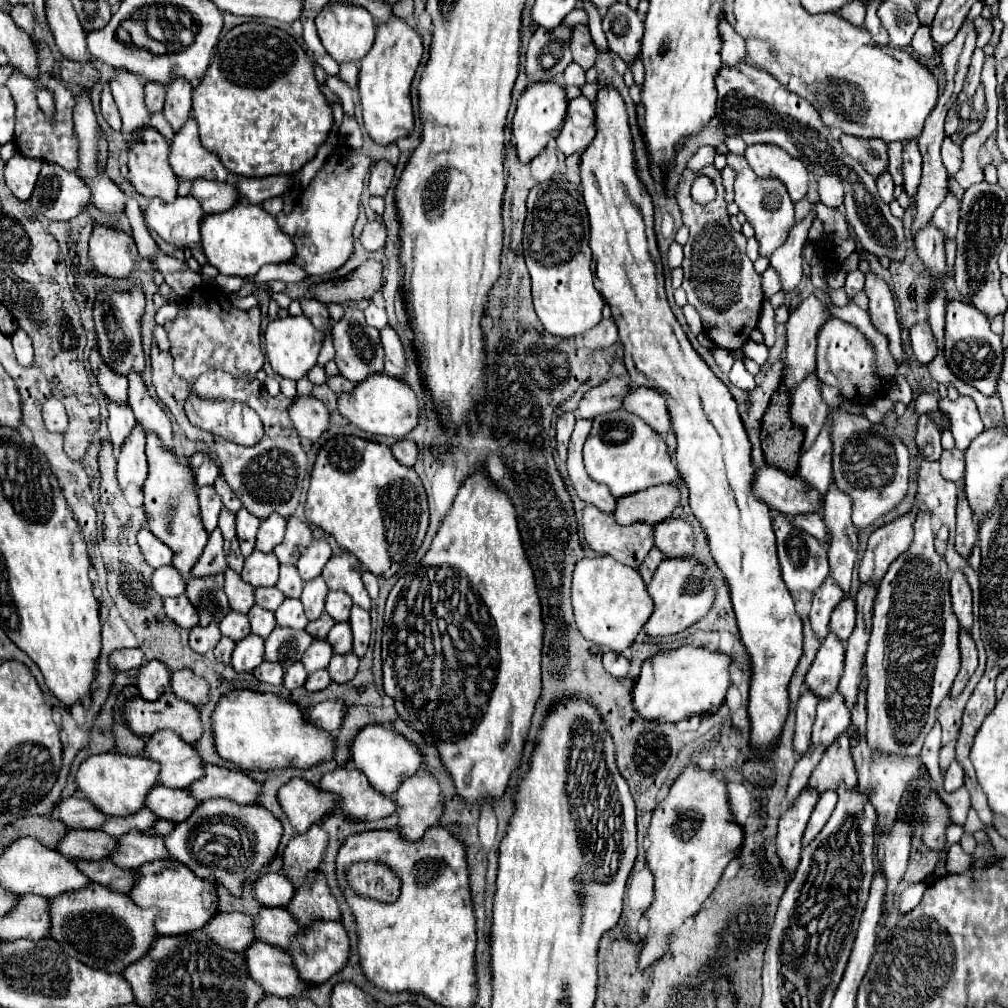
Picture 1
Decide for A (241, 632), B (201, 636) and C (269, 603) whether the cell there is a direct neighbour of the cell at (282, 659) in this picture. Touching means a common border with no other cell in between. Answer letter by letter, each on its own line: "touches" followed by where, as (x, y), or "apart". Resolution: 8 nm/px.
A: apart
B: apart
C: apart

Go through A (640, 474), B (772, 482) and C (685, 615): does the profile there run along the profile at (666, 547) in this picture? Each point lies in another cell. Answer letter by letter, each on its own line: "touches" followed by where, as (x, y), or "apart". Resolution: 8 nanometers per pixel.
A: apart
B: apart
C: touches (678, 557)

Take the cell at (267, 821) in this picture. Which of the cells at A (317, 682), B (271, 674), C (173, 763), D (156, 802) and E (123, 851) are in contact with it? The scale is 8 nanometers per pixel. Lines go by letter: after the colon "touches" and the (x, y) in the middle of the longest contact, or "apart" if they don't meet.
A: apart
B: apart
C: apart
D: touches (187, 816)
E: touches (165, 847)

